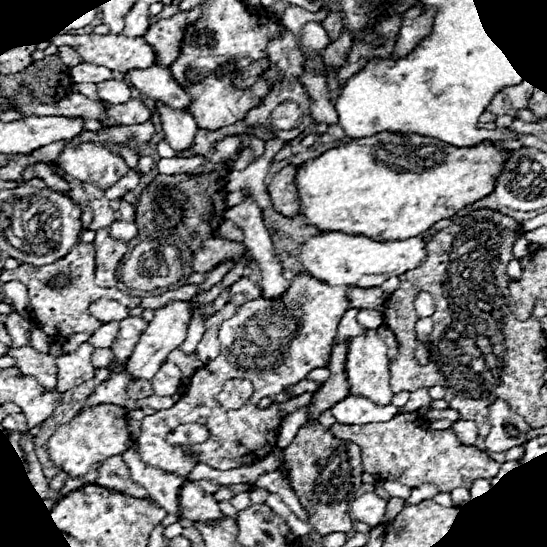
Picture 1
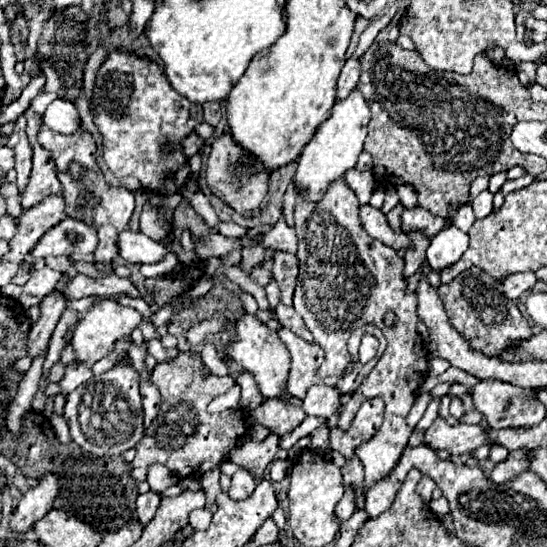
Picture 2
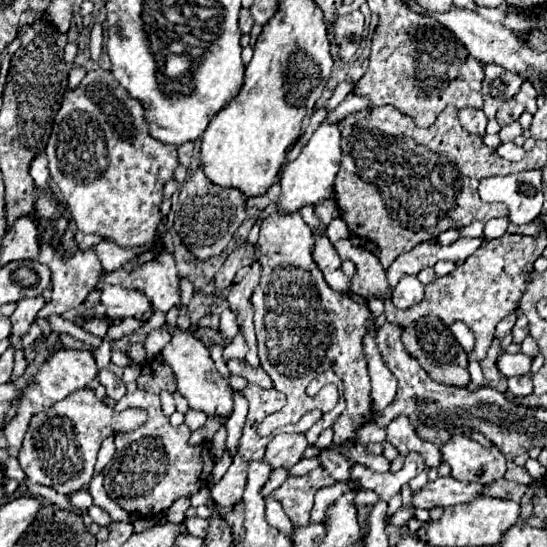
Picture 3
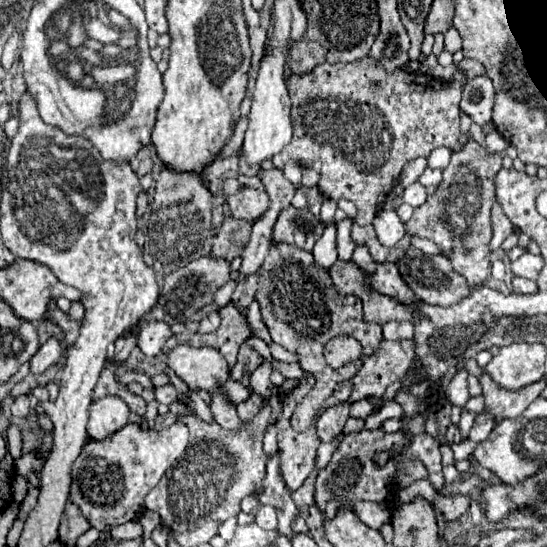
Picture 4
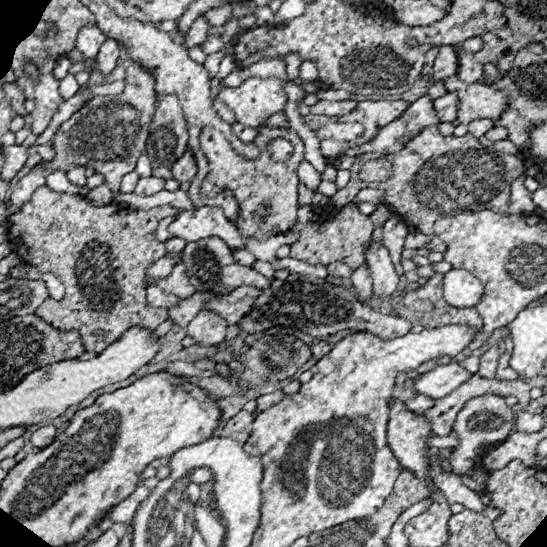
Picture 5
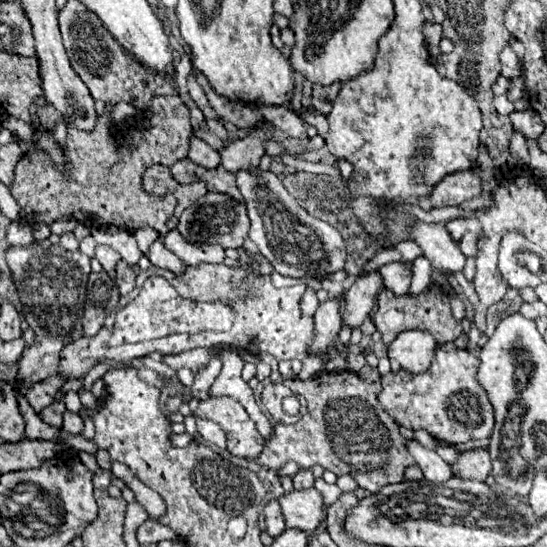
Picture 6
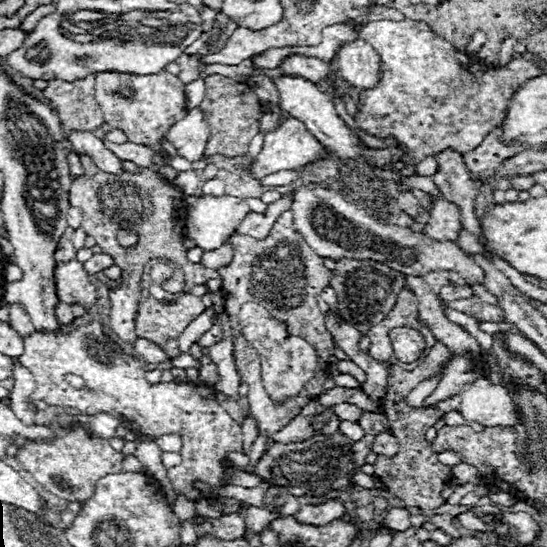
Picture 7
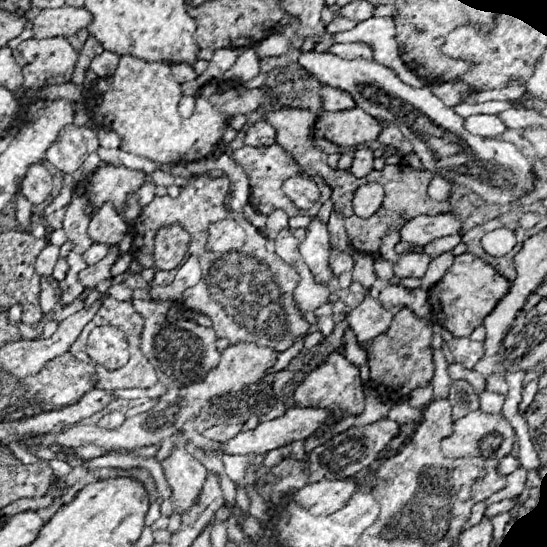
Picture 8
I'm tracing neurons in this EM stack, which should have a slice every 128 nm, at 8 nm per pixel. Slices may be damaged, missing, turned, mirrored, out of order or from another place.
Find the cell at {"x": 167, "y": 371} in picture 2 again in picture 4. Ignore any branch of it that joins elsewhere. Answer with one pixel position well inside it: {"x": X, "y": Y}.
{"x": 220, "y": 468}

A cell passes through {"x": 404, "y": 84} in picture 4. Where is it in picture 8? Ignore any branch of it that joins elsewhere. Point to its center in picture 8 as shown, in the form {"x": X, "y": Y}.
{"x": 11, "y": 258}

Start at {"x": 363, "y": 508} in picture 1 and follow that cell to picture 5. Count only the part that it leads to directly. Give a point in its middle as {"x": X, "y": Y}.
{"x": 89, "y": 38}

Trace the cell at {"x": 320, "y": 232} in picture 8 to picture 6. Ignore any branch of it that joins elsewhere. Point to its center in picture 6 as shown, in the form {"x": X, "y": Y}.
{"x": 326, "y": 321}

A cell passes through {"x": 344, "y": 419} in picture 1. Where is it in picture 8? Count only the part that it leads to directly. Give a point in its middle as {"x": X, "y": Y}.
{"x": 93, "y": 254}

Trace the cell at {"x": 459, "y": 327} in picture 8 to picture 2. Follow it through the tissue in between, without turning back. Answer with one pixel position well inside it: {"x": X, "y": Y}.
{"x": 107, "y": 418}

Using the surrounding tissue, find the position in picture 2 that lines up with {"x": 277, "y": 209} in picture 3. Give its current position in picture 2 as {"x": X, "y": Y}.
{"x": 314, "y": 157}

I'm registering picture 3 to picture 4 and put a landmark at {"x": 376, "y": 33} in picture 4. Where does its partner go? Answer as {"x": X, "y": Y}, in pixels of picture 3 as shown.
{"x": 456, "y": 91}

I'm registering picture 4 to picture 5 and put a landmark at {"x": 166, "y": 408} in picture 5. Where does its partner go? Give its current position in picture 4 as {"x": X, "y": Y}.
{"x": 202, "y": 101}

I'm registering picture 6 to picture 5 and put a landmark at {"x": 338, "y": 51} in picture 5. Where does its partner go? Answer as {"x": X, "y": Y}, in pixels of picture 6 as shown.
{"x": 187, "y": 480}

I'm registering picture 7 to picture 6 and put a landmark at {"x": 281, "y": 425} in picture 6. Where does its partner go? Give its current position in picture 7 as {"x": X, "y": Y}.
{"x": 143, "y": 275}

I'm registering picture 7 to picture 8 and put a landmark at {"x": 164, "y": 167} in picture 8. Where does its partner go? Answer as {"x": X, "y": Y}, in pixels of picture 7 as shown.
{"x": 238, "y": 411}

